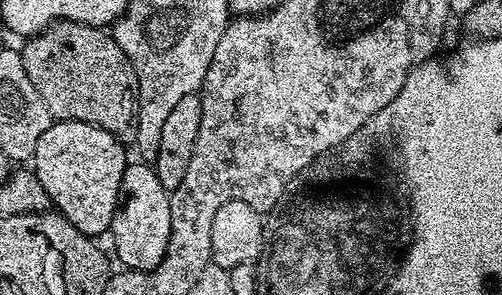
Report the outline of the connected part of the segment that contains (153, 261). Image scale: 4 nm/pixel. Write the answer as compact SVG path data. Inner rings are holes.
M128 164L119 188L121 200L111 223L110 236L115 236L115 253L131 271L150 271L161 263L167 253L171 234L171 193L163 186L150 164Z

